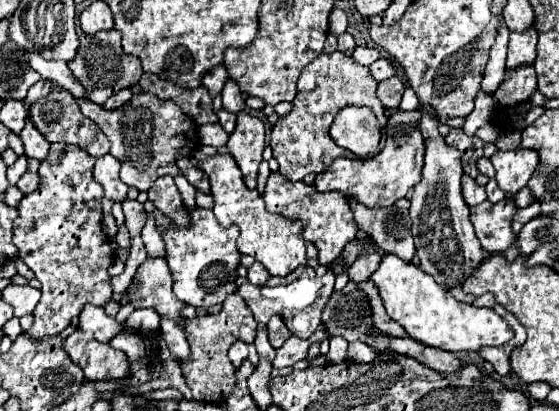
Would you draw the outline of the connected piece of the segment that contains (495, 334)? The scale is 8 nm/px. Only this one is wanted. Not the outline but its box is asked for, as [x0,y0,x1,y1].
[371,256,515,352]

